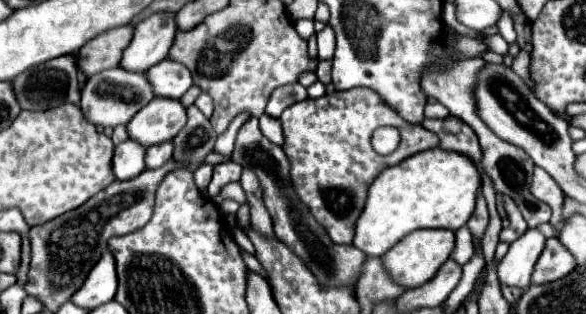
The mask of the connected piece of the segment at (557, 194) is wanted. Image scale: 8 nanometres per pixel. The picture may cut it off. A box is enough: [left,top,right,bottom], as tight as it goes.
[531,170,565,230]

